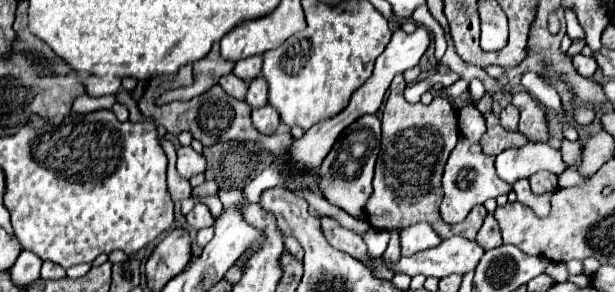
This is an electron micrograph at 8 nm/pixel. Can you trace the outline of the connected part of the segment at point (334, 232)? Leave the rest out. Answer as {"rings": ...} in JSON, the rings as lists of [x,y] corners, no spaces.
{"rings":[[[321,217],[321,229],[323,229],[323,235],[331,247],[355,257],[357,261],[361,261],[369,269],[373,267],[373,257],[367,253],[361,235],[341,227],[335,219],[329,219],[329,217]]]}

